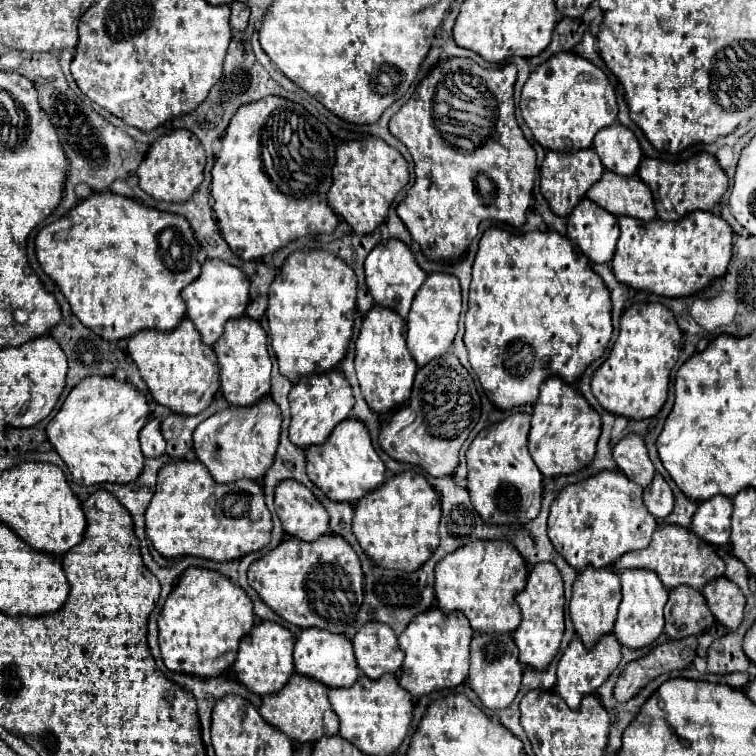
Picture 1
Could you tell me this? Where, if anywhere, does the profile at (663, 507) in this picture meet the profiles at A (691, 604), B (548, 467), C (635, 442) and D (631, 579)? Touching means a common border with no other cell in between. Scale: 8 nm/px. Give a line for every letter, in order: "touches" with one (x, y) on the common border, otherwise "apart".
A: apart
B: apart
C: touches (650, 482)
D: apart

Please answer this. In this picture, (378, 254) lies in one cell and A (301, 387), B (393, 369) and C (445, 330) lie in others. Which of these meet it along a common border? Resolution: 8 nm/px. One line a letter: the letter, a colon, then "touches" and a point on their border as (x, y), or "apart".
A: apart
B: touches (390, 309)
C: touches (415, 295)

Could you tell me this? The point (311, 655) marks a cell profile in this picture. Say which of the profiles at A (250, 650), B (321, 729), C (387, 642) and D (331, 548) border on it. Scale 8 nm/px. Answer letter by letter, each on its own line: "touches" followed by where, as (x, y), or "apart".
A: touches (293, 657)
B: touches (313, 679)
C: touches (355, 657)
D: touches (324, 629)

